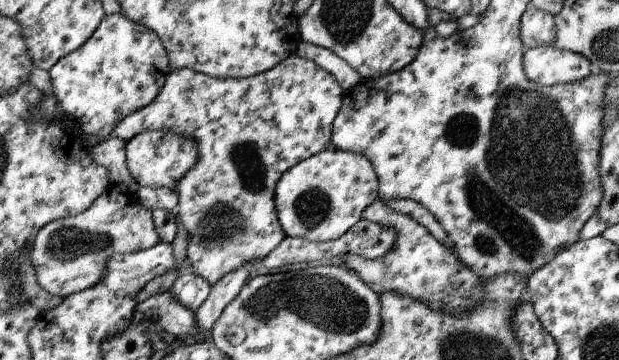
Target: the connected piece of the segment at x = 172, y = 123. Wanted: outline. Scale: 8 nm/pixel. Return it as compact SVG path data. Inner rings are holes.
M295 54L280 61L280 63L277 63L268 71L256 74L255 76L248 76L247 78L209 78L206 74L201 74L198 71L180 68L171 70L165 77L158 95L156 95L148 105L145 105L144 108L121 119L114 126L113 132L110 132L110 137L127 142L142 132L164 130L172 132L173 134L181 134L184 138L192 138L193 141L196 142L198 161L189 169L186 175L181 177L174 189L177 195L177 204L172 213L172 220L175 223L180 223L187 233L187 247L185 253L186 270L190 271L192 274L199 275L211 286L216 284L222 276L236 271L246 264L252 264L251 270L253 270L253 265L257 264L263 257L268 256L284 239L286 235L281 228L280 222L277 220L273 198L276 182L282 173L290 169L293 165L330 147L333 121L336 119L337 113L341 109L343 99L344 91L342 91L340 83L333 77L333 74L328 73L325 69L322 69L321 66L317 66L311 59L298 57Z

